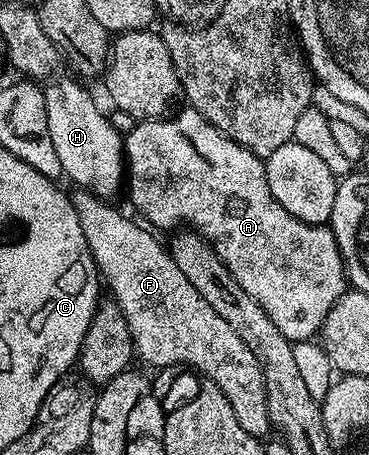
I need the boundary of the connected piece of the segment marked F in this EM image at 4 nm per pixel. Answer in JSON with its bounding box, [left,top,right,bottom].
[71,188,270,438]

